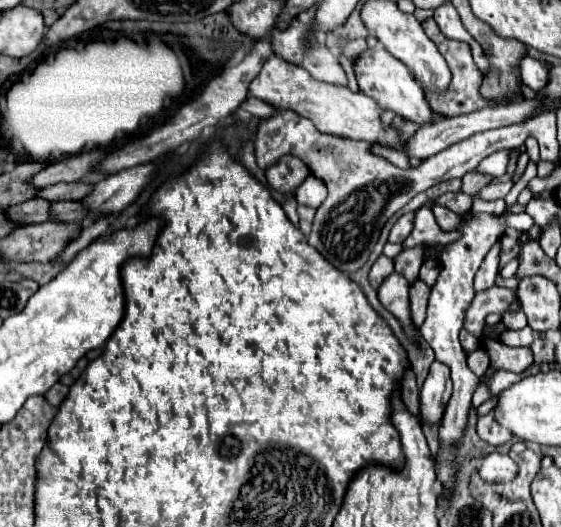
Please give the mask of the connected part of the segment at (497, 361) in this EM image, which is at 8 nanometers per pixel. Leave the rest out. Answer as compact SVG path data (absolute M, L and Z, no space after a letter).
M484 341L484 349L490 353L492 367L496 367L496 369L522 373L526 367L530 367L534 363L532 351L528 347L512 349L500 341Z

